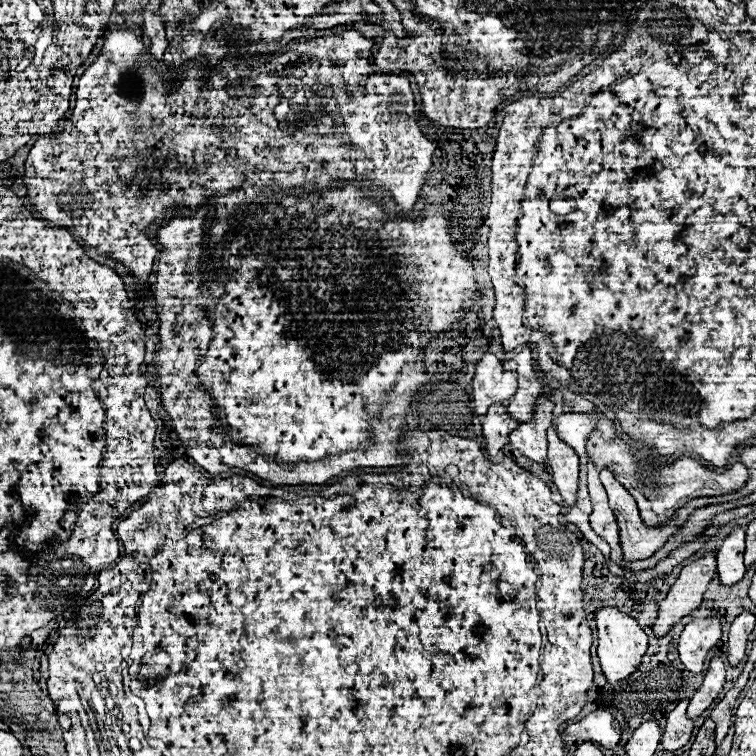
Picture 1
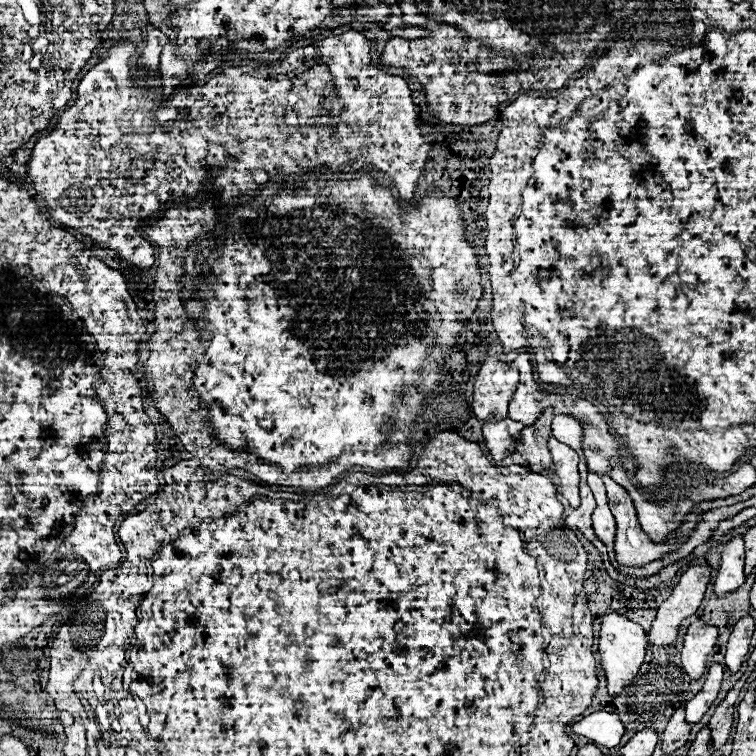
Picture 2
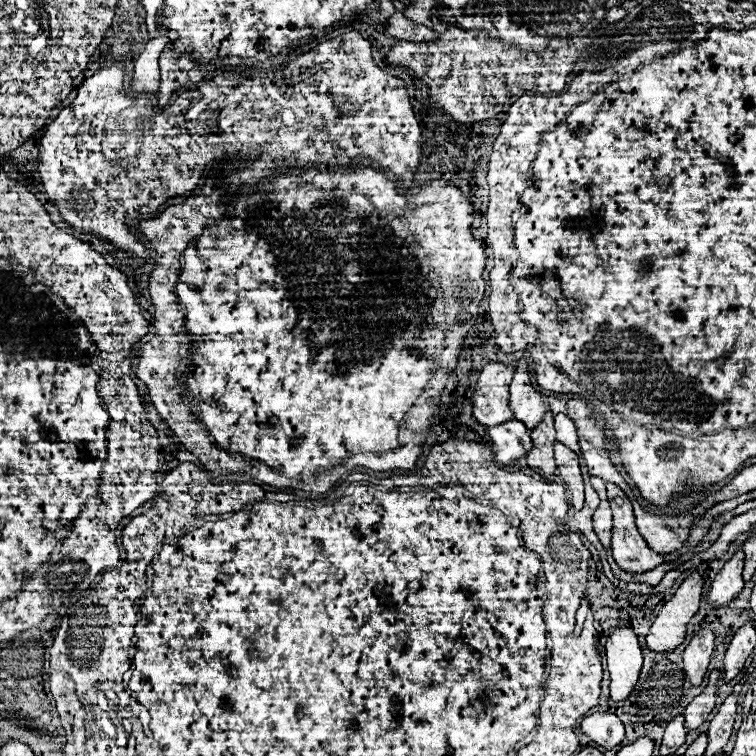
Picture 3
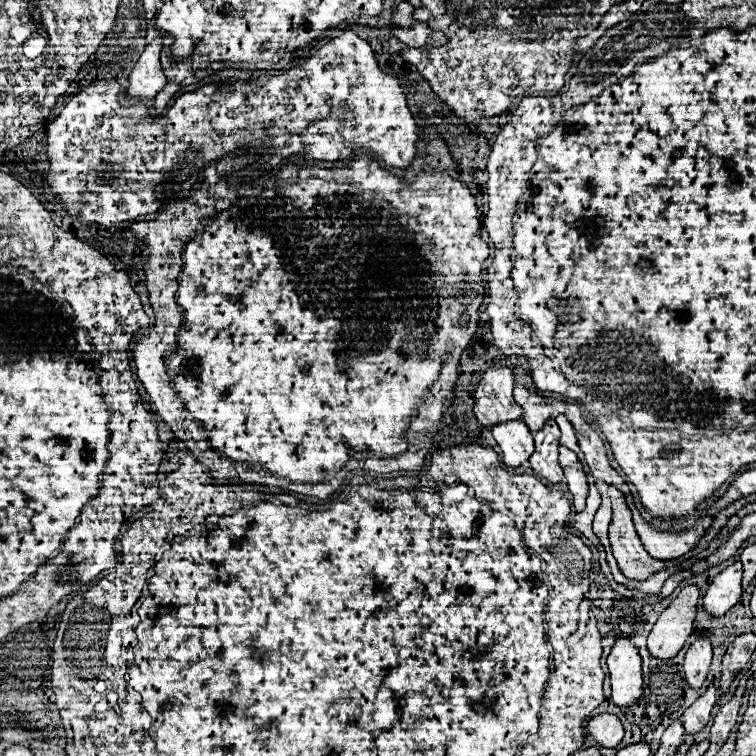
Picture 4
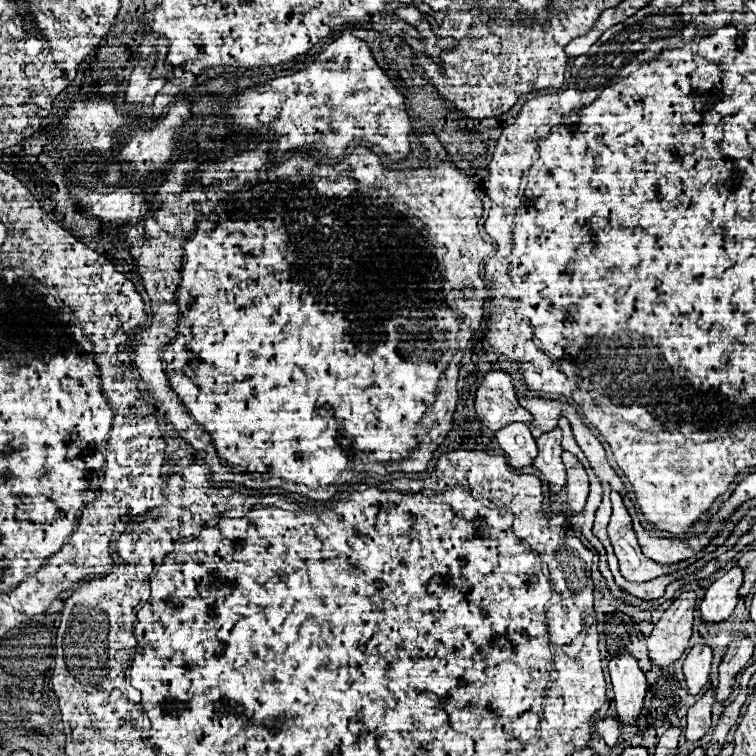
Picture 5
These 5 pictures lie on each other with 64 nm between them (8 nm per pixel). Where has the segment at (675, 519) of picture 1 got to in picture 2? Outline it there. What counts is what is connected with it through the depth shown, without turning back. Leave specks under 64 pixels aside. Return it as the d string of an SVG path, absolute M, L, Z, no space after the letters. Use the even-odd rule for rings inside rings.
M602 476L602 480L604 480L606 492L608 492L610 510L612 510L614 518L616 518L616 544L614 544L614 548L616 548L616 560L618 560L618 564L624 564L624 566L644 566L644 564L648 564L648 562L654 562L654 560L662 558L664 554L668 554L670 550L674 550L674 548L672 548L674 544L678 544L682 538L686 538L686 534L694 528L698 516L700 516L702 512L706 512L706 502L694 504L692 510L686 514L684 522L672 532L670 538L666 538L664 542L654 542L654 540L650 540L650 536L642 530L642 526L638 524L636 510L634 510L634 504L632 504L630 494L628 494L622 486L618 486L610 476ZM676 540L678 540L678 542L676 542Z

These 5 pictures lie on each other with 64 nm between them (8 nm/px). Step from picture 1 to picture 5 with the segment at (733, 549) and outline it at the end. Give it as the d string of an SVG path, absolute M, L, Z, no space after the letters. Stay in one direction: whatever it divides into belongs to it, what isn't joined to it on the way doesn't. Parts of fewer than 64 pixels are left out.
M734 566L724 576L714 580L700 602L700 616L704 622L726 620L738 604L738 588L742 586L742 568Z

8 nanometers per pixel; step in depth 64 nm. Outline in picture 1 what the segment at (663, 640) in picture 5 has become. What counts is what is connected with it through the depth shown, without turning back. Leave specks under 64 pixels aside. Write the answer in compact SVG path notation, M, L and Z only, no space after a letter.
M706 552L696 562L690 562L682 568L678 580L670 588L668 596L660 602L658 620L654 624L656 636L666 636L670 626L674 626L680 618L688 616L702 602L702 596L708 588L708 582L716 574L716 552Z

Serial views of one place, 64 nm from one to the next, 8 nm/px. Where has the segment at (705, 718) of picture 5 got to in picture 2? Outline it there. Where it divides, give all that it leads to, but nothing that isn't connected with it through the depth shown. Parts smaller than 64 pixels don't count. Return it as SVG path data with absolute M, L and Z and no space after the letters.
M714 662L710 666L710 670L708 670L704 688L692 700L686 702L686 722L690 722L690 724L700 722L700 718L714 704L714 700L716 700L716 696L720 692L720 686L722 686L722 678L724 678L724 664Z

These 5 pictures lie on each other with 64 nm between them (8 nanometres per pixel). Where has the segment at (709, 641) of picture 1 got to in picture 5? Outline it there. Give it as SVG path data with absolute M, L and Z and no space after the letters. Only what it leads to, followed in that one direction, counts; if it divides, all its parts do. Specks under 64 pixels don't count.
M696 644L690 648L684 660L684 678L690 694L698 694L708 682L712 662L712 650L706 644Z

